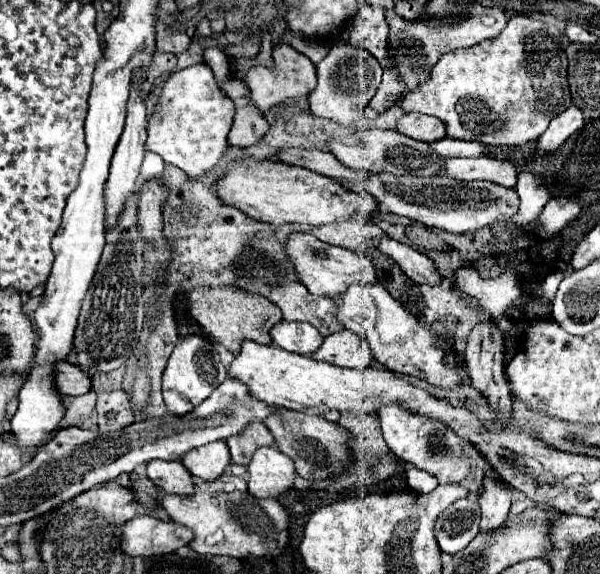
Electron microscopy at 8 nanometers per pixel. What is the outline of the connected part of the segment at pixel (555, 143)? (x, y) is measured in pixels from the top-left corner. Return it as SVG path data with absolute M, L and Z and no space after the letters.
M571 105L569 109L551 119L547 131L537 139L537 151L555 153L567 141L567 137L571 137L577 129L583 127L583 123L583 113L575 105Z

